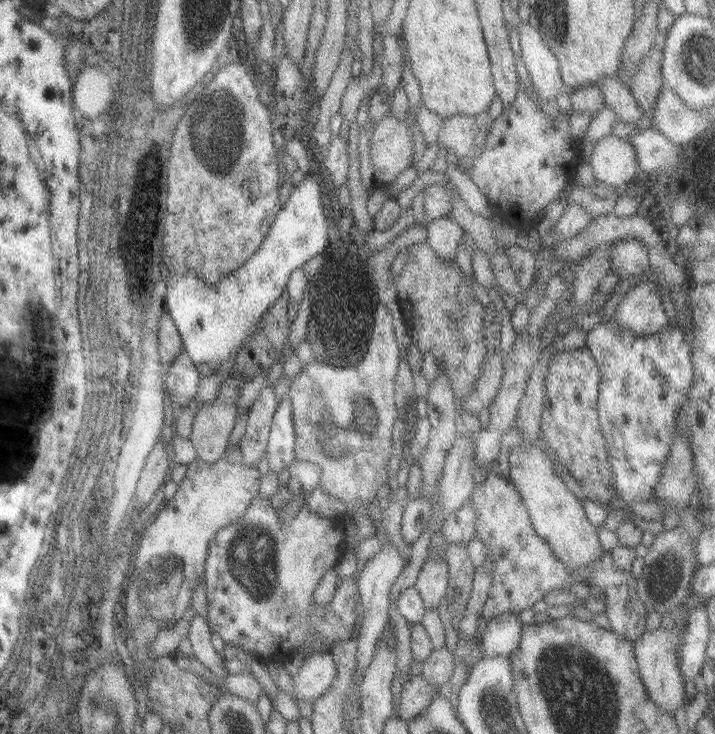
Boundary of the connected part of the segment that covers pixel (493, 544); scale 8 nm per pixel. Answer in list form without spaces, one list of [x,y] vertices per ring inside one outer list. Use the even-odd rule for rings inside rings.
[[[490,469],[485,474],[485,481],[473,488],[469,504],[474,509],[474,534],[484,545],[493,570],[491,586],[480,612],[485,623],[501,614],[531,609],[547,592],[566,593],[568,586],[574,583],[573,577],[532,530],[526,509],[509,480]]]

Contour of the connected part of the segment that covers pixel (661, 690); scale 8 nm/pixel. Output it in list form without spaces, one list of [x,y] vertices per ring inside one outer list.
[[[657,627],[654,631],[643,631],[637,640],[633,642],[634,659],[637,667],[637,674],[643,683],[643,688],[651,702],[659,711],[665,711],[673,718],[673,713],[679,705],[686,703],[684,695],[684,682],[681,678],[678,666],[678,645],[680,644],[679,631],[677,627],[669,629]]]

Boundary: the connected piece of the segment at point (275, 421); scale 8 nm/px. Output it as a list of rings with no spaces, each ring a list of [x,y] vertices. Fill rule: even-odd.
[[[283,396],[273,413],[266,442],[265,456],[269,471],[279,476],[285,467],[288,469],[289,463],[294,460],[294,446],[291,403],[287,396]]]

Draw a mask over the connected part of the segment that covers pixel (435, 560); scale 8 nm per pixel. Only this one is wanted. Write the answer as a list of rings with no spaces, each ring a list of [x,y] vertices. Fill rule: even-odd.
[[[444,556],[426,558],[412,584],[421,597],[425,610],[436,608],[447,590],[447,581],[447,562]]]

